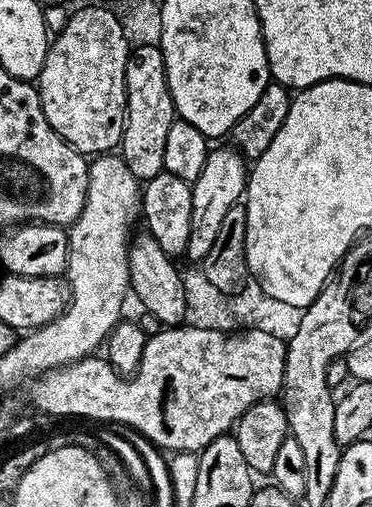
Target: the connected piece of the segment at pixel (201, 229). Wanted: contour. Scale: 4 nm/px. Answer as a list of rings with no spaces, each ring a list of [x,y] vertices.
[[[228,146],[228,148],[212,147],[208,151],[201,174],[197,174],[194,184],[191,185],[193,210],[191,211],[186,259],[191,259],[191,262],[201,262],[205,258],[205,254],[209,254],[213,241],[217,239],[225,214],[229,214],[229,210],[233,210],[233,206],[244,199],[248,175],[248,161],[238,148],[234,146]]]

